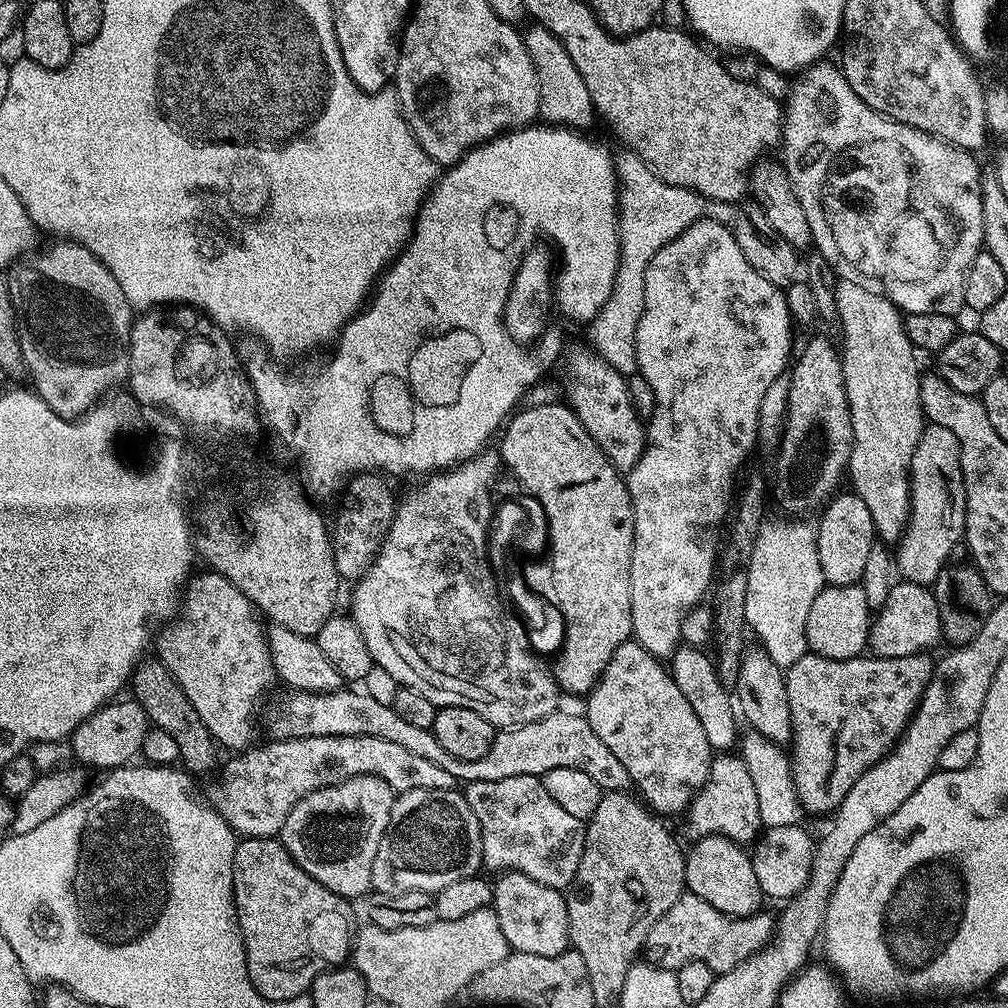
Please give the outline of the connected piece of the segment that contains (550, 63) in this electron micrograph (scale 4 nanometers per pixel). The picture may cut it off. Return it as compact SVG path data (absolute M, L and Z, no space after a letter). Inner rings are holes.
M532 22L528 29L523 29L524 45L538 70L540 82L539 119L552 126L563 126L573 130L588 130L594 117L590 90L578 74L578 66L570 59L566 46L540 22Z

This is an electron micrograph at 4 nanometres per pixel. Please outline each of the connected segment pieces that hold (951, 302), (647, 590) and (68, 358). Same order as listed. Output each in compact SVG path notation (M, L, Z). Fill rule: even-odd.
M821 62L813 64L811 68L803 69L791 81L786 97L786 115L784 118L784 140L804 140L797 146L796 152L800 155L800 165L796 172L791 173L792 184L796 187L798 202L802 210L806 210L806 222L810 222L812 231L812 244L815 251L821 252L826 258L826 262L832 265L833 269L840 270L844 260L852 268L857 268L864 276L873 276L880 285L879 291L888 297L891 304L896 305L901 313L909 316L918 314L942 314L943 316L955 317L956 311L964 308L964 279L974 262L976 255L984 248L984 227L982 226L982 198L980 197L980 185L982 175L980 168L976 165L976 160L971 151L956 148L953 144L948 144L945 140L939 140L936 136L926 134L917 128L911 128L905 124L900 124L896 120L891 120L888 116L883 116L876 112L866 102L862 100L850 88L850 83L846 80L841 69L834 63ZM816 112L812 124L808 121L808 115Z
M711 218L694 221L681 236L674 238L666 246L662 246L658 254L654 254L646 270L644 309L642 318L638 322L636 335L636 367L640 375L644 376L646 382L650 384L656 405L652 416L646 420L644 456L638 458L635 466L627 472L626 483L634 510L634 542L630 562L632 636L652 656L671 657L681 643L680 631L685 614L703 601L700 599L703 598L707 588L709 591L713 587L718 545L722 539L720 531L724 518L728 515L728 505L732 502L733 484L737 479L736 471L743 466L744 459L752 452L752 447L758 444L762 397L766 395L766 390L770 390L770 382L785 375L789 367L790 357L793 355L792 330L794 330L794 323L791 312L787 308L785 293L778 286L766 282L766 278L762 278L762 274L758 274L758 270L754 270L754 266L746 262L746 254L742 254L736 241L736 233L727 223Z
M60 238L57 241L57 244L52 244L49 248L42 249L41 252L32 250L21 256L19 260L11 265L10 271L12 273L7 273L6 279L12 305L14 306L14 314L16 315L16 329L18 330L18 338L22 346L24 366L27 375L29 377L32 375L32 380L36 383L34 391L36 395L46 402L46 406L50 406L50 410L54 410L54 414L58 414L67 420L74 420L83 417L97 403L96 395L99 392L104 392L107 388L114 387L115 384L122 383L123 385L129 379L128 358L134 309L131 302L126 298L126 294L122 294L122 286L118 286L118 278L114 278L114 274L85 244L77 244L76 241L67 238Z

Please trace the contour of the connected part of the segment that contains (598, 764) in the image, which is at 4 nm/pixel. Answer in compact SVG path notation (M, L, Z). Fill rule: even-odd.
M363 690L357 692L298 692L289 691L288 704L280 708L280 713L272 720L275 735L280 738L310 738L311 736L373 736L386 738L397 746L419 754L420 757L442 766L442 770L454 774L457 782L498 782L498 778L515 776L544 777L550 770L569 768L582 770L582 774L594 778L604 792L623 792L633 787L634 781L626 774L626 766L614 758L614 754L594 734L587 715L575 716L572 712L557 710L540 720L518 724L514 728L501 728L494 742L482 758L463 760L438 746L438 738L431 728L414 726L406 722L392 706L382 706L382 702L370 698Z

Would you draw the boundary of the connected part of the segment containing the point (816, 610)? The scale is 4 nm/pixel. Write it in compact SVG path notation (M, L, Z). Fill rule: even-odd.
M860 584L825 586L818 594L818 598L814 598L814 606L810 606L810 618L806 618L806 638L809 649L817 656L835 660L854 660L868 648L869 627L870 611Z

